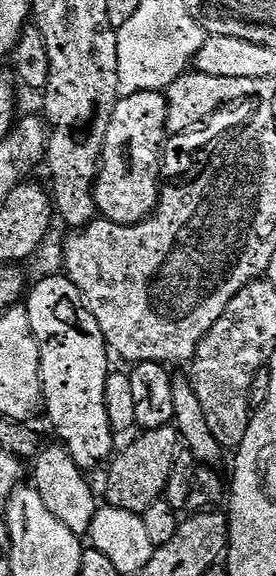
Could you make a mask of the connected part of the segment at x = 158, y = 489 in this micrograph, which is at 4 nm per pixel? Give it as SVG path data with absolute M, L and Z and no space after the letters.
M173 426L145 430L138 435L133 437L135 440L123 452L121 449L109 461L105 503L112 508L141 514L148 510L148 506L152 506L152 502L163 499L168 478L176 470L174 451L180 448L180 437L177 428Z

